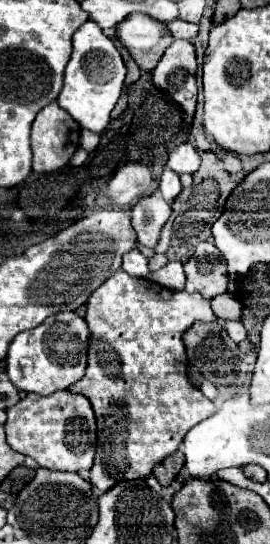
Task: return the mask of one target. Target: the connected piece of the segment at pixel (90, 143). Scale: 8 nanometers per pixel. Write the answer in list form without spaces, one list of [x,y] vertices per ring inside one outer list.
[[[82,131],[82,135],[80,135],[80,147],[82,149],[94,151],[98,147],[98,143],[100,143],[100,135],[90,133],[90,131]]]

